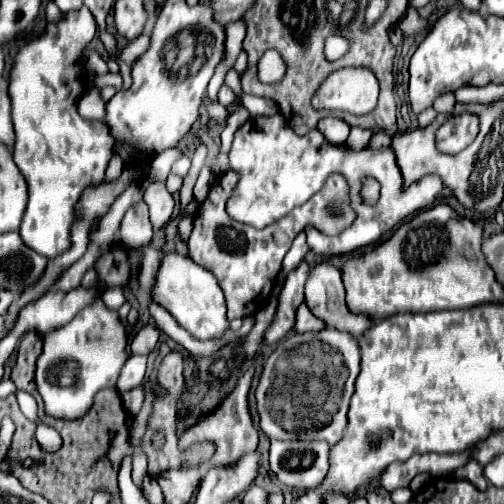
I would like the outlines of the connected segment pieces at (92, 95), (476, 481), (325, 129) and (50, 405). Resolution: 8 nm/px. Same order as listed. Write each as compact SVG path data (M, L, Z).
M90 88L82 96L78 110L88 120L100 120L100 118L104 118L106 116L106 104L100 98L100 88Z
M470 460L470 462L466 462L464 466L460 466L460 468L454 472L454 478L464 478L464 480L472 482L478 490L486 490L486 486L488 486L488 480L486 480L484 474L482 474L482 466L480 466L476 460Z
M324 118L320 120L318 124L318 130L324 134L324 138L328 138L328 142L336 142L336 144L342 144L346 138L348 138L348 132L350 132L350 126L340 120L340 118Z
M102 298L80 310L72 322L44 336L44 350L36 360L34 382L42 396L44 410L52 418L80 420L94 404L94 396L104 388L114 388L116 378L128 360L128 332L118 312L106 308Z

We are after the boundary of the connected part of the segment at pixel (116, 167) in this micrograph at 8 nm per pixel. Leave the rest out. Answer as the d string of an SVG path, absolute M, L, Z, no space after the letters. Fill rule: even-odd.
M113 154L105 172L106 180L113 180L120 175L123 168L123 160L117 154Z

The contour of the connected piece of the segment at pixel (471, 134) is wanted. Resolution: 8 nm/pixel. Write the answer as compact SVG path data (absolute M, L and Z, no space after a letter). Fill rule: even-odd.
M462 112L458 116L450 116L436 130L436 148L446 154L458 154L466 146L470 146L478 134L480 120L472 112Z

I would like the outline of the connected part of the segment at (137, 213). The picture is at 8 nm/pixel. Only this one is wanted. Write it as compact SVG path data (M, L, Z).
M136 204L132 212L126 212L120 224L118 238L130 248L146 246L152 240L152 224L148 220L148 208L144 204Z

